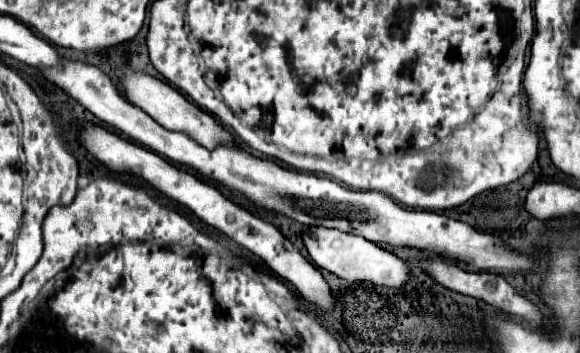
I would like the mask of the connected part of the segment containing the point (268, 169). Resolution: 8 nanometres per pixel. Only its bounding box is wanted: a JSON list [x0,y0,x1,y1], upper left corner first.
[42,59,534,271]

